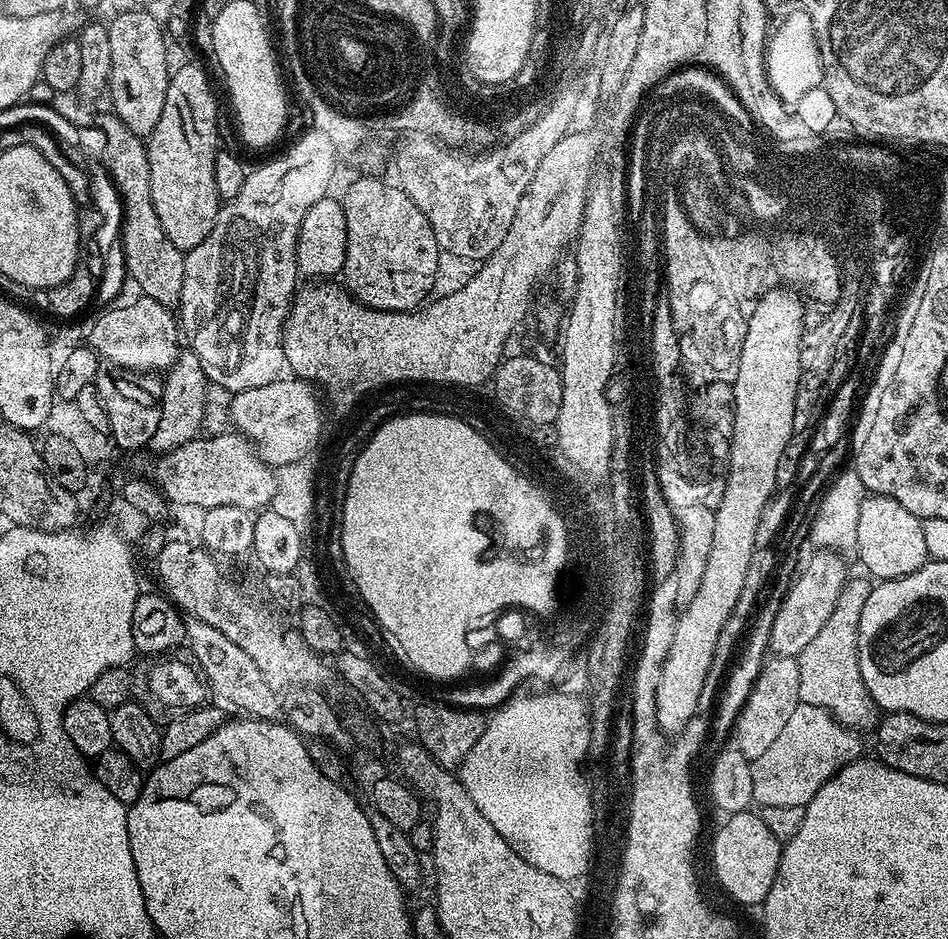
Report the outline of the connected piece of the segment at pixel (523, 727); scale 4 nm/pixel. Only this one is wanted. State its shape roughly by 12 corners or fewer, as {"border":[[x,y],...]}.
{"border":[[519,696],[458,779],[523,860],[588,858],[580,704]]}

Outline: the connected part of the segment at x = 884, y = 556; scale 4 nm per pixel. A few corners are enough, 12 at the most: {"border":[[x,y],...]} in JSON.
{"border":[[865,495],[857,546],[877,581],[914,574],[930,557],[919,516]]}

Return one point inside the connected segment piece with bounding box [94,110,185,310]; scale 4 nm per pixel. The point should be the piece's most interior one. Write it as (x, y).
(153, 261)

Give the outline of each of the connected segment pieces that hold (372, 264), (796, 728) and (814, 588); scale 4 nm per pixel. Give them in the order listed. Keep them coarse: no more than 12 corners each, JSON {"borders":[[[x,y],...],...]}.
{"borders":[[[402,187],[342,194],[342,280],[374,309],[415,311],[442,258]],[[800,704],[751,761],[753,801],[803,808],[860,740]],[[837,551],[803,561],[768,647],[798,658],[850,573]]]}

